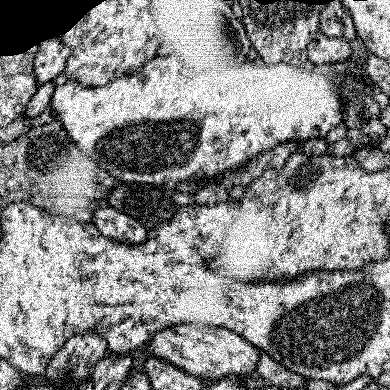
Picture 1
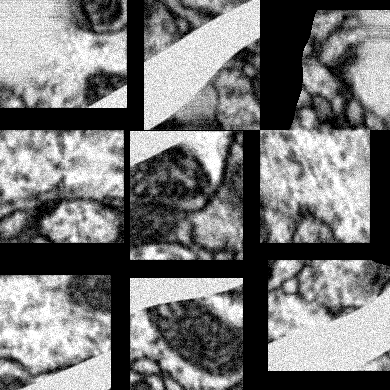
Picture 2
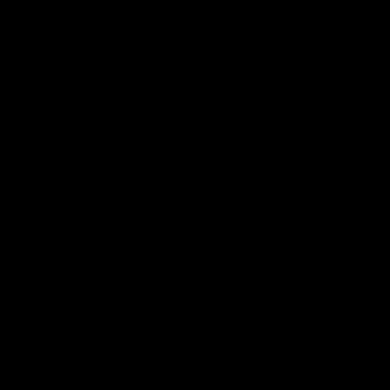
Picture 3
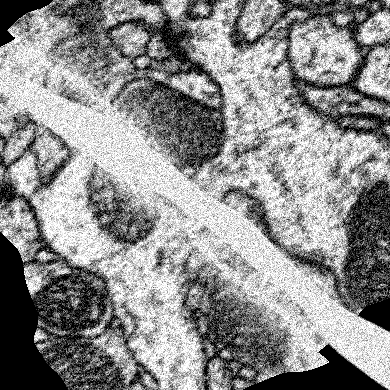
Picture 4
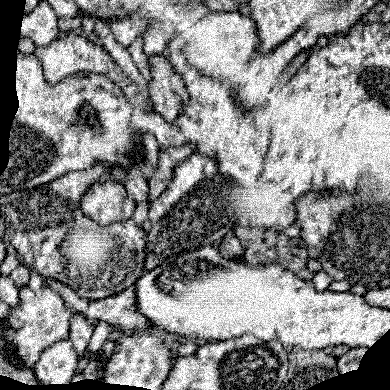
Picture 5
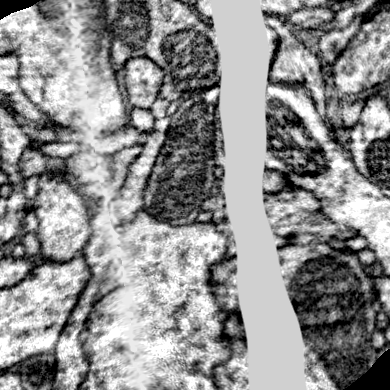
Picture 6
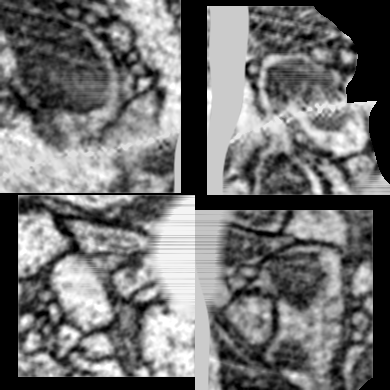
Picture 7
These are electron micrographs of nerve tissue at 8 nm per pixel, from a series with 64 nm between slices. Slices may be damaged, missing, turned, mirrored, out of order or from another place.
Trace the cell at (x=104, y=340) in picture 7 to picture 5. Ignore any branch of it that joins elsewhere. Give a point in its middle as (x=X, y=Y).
(x=154, y=38)

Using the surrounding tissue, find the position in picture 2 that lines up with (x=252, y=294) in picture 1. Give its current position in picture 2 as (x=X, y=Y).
(x=31, y=159)

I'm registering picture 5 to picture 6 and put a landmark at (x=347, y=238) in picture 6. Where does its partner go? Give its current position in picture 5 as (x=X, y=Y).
(x=315, y=281)

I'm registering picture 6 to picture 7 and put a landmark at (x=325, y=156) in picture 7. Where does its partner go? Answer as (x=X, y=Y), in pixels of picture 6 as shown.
(x=343, y=141)

